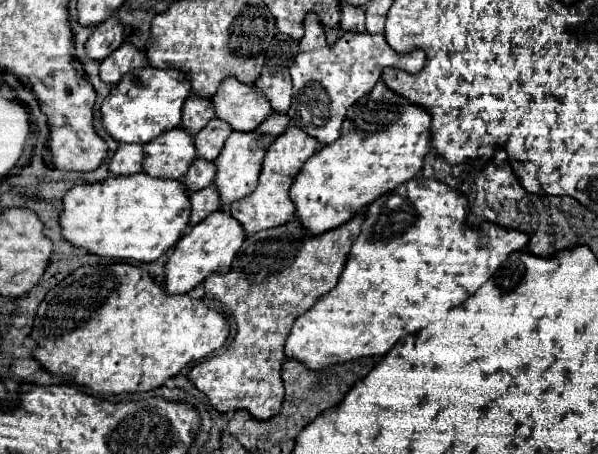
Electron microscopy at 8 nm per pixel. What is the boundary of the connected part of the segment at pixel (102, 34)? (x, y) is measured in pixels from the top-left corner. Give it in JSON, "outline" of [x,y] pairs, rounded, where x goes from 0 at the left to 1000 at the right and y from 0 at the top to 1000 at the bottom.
{"outline":[[[186,35],[176,48],[169,48],[162,62],[156,62],[156,75],[142,97],[145,128],[169,137],[202,97],[206,97],[206,57],[192,35]]]}

